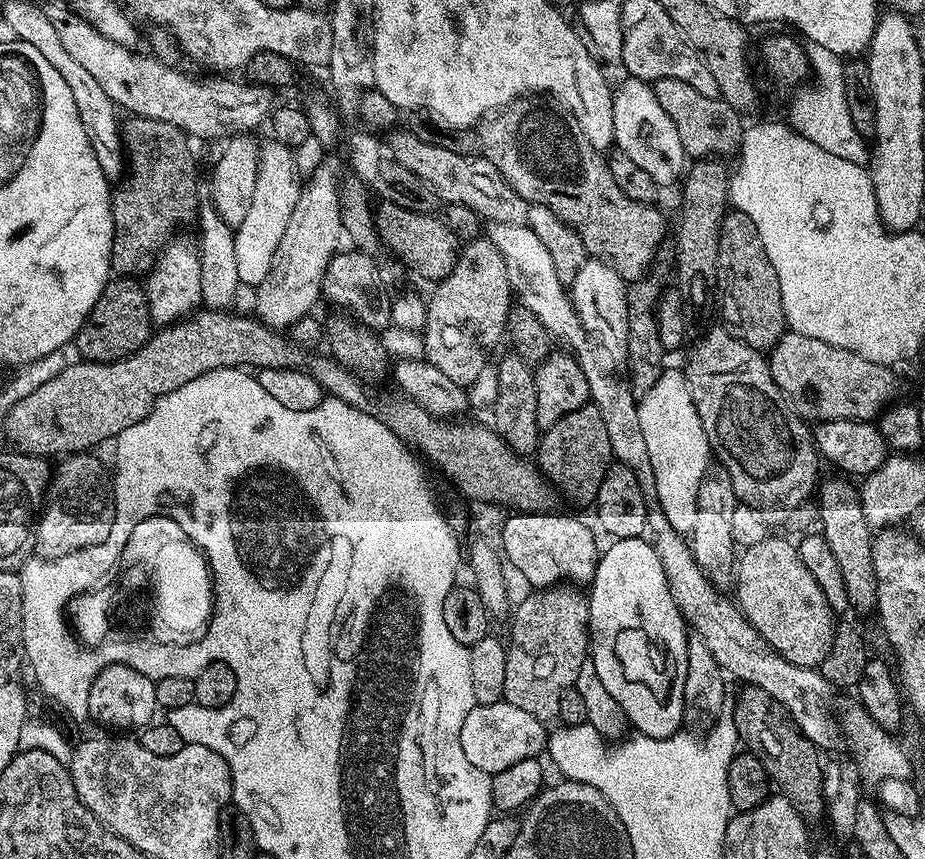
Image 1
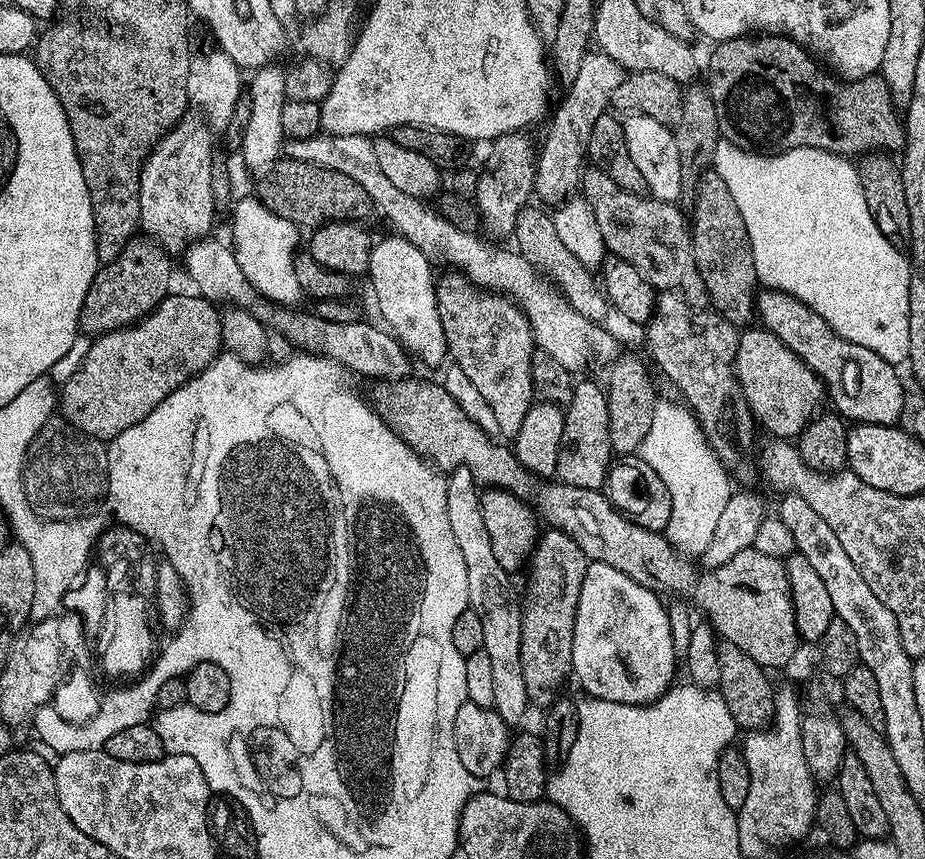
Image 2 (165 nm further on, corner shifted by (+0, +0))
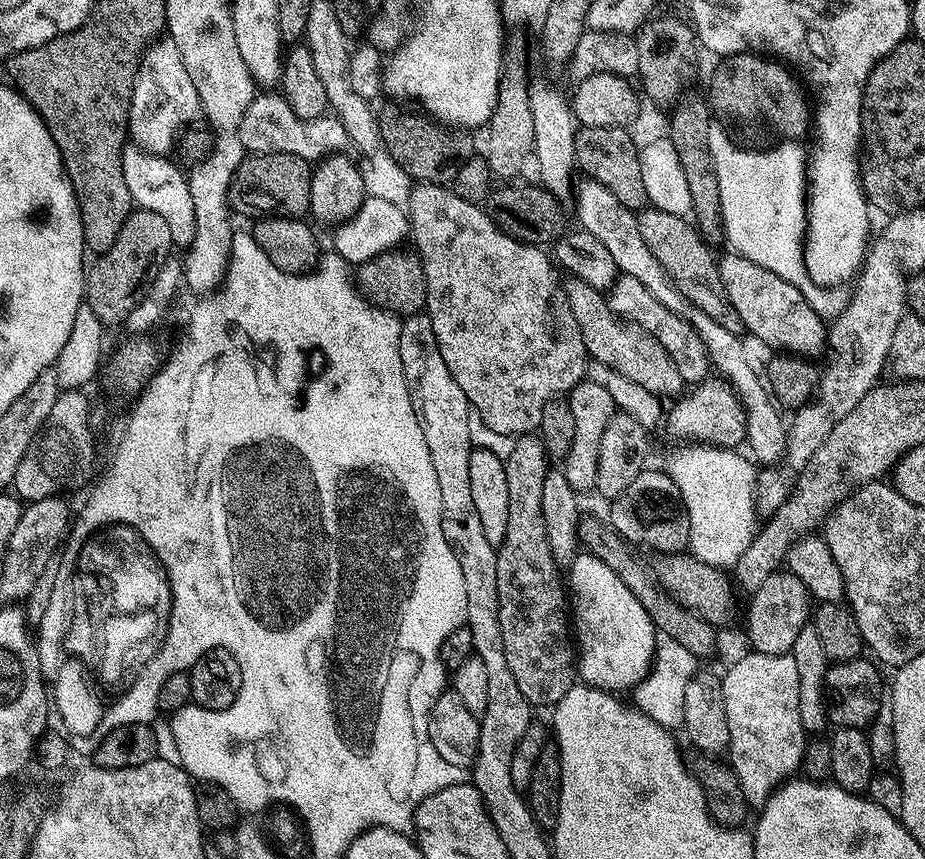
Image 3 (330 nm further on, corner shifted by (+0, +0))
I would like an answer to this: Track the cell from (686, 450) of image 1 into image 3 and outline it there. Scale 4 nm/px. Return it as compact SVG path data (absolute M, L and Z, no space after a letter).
M680 446L668 460L666 471L668 477L678 486L682 494L682 502L686 506L686 514L690 518L690 538L688 548L693 553L702 554L716 540L716 532L744 532L744 544L750 546L758 531L758 513L754 502L754 486L756 485L757 465L747 455L739 456L739 451L711 446Z

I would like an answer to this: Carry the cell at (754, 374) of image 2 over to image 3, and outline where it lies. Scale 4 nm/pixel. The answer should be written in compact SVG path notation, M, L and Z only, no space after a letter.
M705 378L687 394L675 401L672 409L667 409L668 432L676 442L699 442L713 448L735 449L745 443L744 409L728 381L723 378Z

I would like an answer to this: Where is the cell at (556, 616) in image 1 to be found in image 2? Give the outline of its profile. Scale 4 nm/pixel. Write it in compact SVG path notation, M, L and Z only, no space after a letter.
M548 528L537 539L530 556L532 574L528 578L528 593L522 596L522 674L526 677L526 694L533 705L550 706L561 695L560 687L572 676L572 643L574 618L578 614L578 594L582 594L582 578L590 561L582 554L582 546L558 528Z

